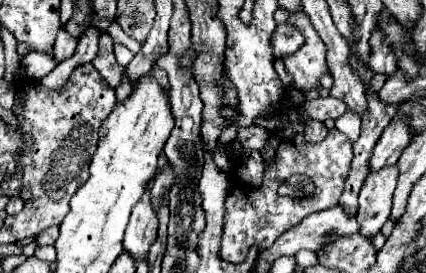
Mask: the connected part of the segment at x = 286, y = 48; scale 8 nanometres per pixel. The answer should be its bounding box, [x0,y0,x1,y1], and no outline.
[271,24,305,58]

